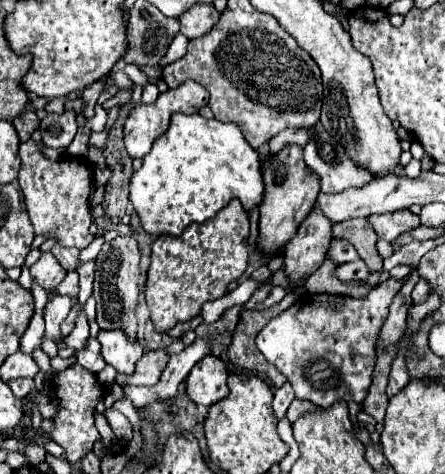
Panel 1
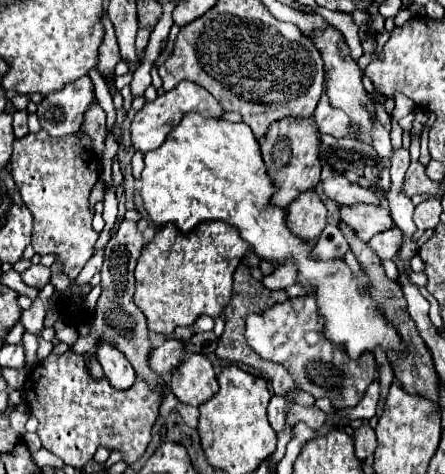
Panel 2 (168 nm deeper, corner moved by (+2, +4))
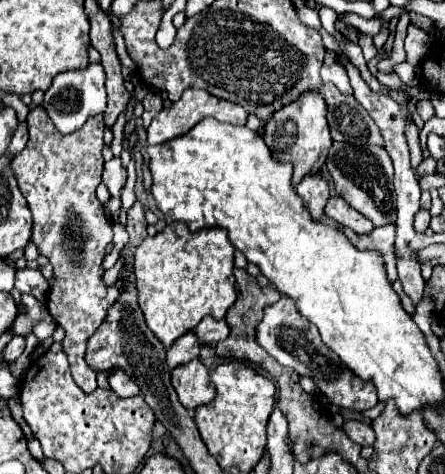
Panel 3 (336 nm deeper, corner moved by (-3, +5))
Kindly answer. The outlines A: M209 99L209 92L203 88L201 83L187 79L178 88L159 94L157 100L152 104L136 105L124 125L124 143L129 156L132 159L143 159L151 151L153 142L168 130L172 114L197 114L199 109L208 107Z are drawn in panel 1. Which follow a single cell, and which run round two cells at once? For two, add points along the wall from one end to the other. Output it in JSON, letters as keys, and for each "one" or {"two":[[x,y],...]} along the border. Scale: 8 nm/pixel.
{"A":"one"}

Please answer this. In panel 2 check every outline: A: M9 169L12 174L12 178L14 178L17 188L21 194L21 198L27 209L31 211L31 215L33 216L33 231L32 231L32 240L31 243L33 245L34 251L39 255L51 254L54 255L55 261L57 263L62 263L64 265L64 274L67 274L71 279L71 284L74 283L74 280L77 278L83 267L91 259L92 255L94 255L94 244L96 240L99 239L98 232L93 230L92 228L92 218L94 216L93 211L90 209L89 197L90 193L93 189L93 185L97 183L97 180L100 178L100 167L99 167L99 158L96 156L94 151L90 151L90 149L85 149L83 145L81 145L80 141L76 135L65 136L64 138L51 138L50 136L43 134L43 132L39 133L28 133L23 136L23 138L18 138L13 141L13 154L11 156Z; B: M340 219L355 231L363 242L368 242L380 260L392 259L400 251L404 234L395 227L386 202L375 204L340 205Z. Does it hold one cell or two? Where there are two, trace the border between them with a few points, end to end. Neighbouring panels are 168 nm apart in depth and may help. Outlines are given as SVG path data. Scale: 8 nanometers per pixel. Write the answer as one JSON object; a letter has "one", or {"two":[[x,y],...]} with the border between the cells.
{"A":"one","B":{"two":[[394,227],[376,233],[370,238],[369,242]]}}

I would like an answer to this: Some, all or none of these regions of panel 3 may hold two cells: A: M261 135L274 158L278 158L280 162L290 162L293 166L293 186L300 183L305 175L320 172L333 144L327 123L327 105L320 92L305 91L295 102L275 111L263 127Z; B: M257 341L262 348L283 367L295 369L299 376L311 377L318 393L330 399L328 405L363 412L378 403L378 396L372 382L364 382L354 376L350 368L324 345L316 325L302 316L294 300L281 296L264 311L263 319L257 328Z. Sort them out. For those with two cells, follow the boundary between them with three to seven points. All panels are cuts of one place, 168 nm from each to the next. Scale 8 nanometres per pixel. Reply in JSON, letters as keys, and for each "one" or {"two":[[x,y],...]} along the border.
{"A":"one","B":"one"}

